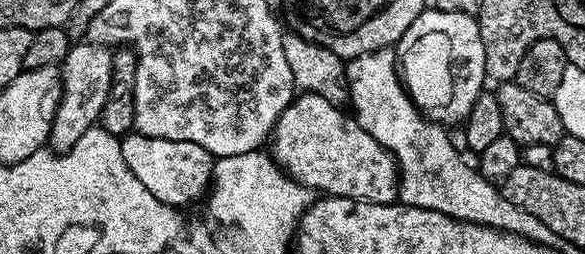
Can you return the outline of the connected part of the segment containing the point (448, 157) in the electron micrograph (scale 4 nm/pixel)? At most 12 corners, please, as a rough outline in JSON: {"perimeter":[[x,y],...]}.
{"perimeter":[[395,51],[346,64],[354,119],[400,169],[401,204],[527,233],[408,94]]}

